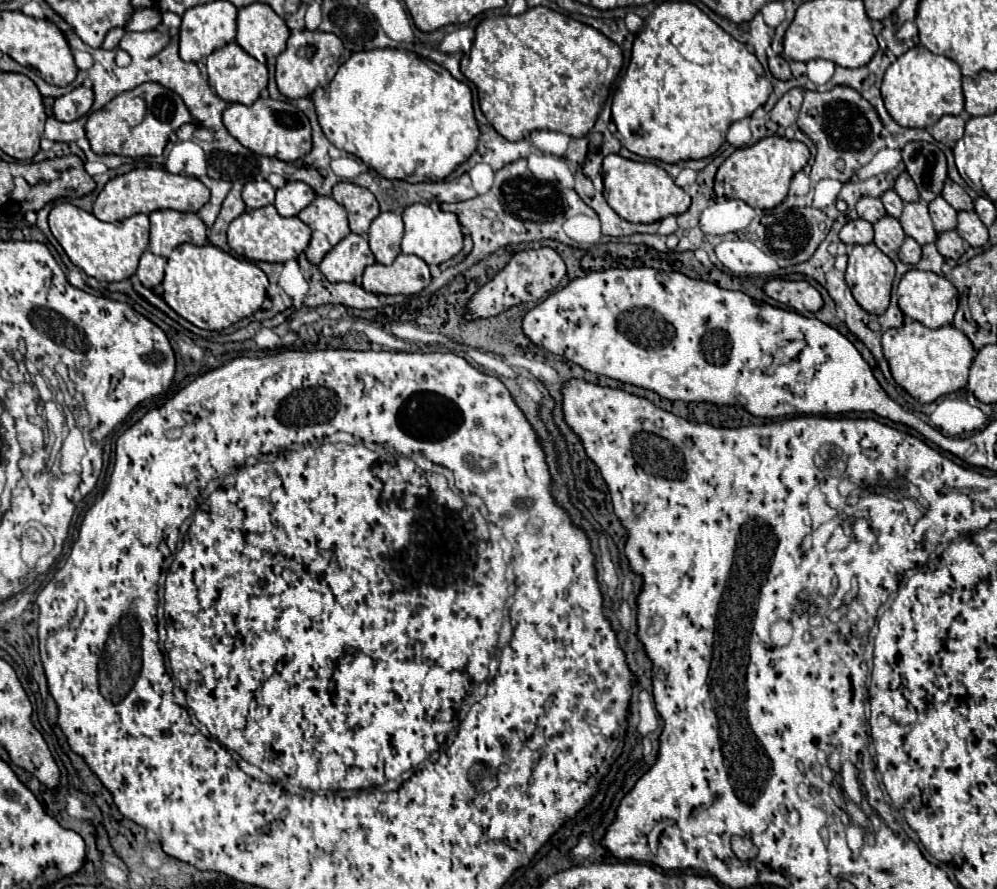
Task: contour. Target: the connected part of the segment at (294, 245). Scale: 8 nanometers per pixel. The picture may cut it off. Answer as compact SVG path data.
M265 205L261 209L245 211L241 217L237 217L227 231L229 247L249 259L249 261L267 261L267 263L283 263L289 259L297 259L299 253L303 253L309 245L311 231L299 217L281 217L273 205Z

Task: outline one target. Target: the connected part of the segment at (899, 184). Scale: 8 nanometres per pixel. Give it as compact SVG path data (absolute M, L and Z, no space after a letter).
M901 173L895 181L895 191L903 201L919 201L919 191L913 183L913 179L907 173Z

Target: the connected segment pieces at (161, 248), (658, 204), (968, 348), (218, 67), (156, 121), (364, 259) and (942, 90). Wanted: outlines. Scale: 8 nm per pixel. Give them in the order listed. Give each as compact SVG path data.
M165 209L153 211L149 219L151 219L149 249L155 255L169 257L169 253L183 243L193 245L207 243L207 227L197 213L179 213L173 209Z
M607 155L602 163L605 199L611 209L629 223L655 223L669 215L681 215L689 209L691 197L675 185L669 173L653 163L631 161L621 155Z
M907 319L903 327L887 329L883 333L883 353L889 361L893 379L919 403L933 403L941 395L963 389L967 385L969 367L975 359L971 341L953 325L929 329L911 319Z
M227 43L225 47L213 51L207 57L207 77L209 77L209 85L215 89L215 93L223 101L251 105L257 101L261 91L267 87L269 73L263 63L259 63L255 57L245 53L237 43Z
M143 83L131 91L117 95L117 99L109 101L103 109L91 113L85 125L85 133L91 149L97 155L115 153L127 157L147 157L161 155L169 141L169 135L191 121L193 117L189 109L175 91L169 91L159 83Z
M349 233L323 257L319 269L329 283L341 283L341 281L355 281L355 277L359 277L363 269L373 263L375 257L369 249L365 235Z
M915 45L887 69L881 85L885 109L901 127L931 127L943 115L959 115L965 107L959 65L943 55L935 55L923 45Z

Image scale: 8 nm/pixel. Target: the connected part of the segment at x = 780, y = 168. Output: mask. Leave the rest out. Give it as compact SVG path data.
M779 135L765 137L751 147L737 149L723 161L715 175L715 193L719 197L741 199L753 209L775 209L787 197L791 177L807 165L809 157L809 149L799 141L789 141Z

